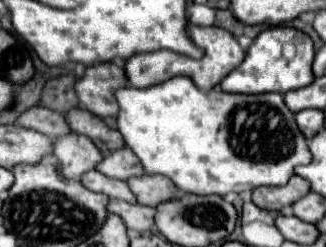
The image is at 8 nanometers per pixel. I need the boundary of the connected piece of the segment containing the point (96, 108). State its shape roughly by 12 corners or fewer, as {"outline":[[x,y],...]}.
{"outline":[[117,62],[89,66],[75,90],[85,110],[115,118],[129,82]]}

